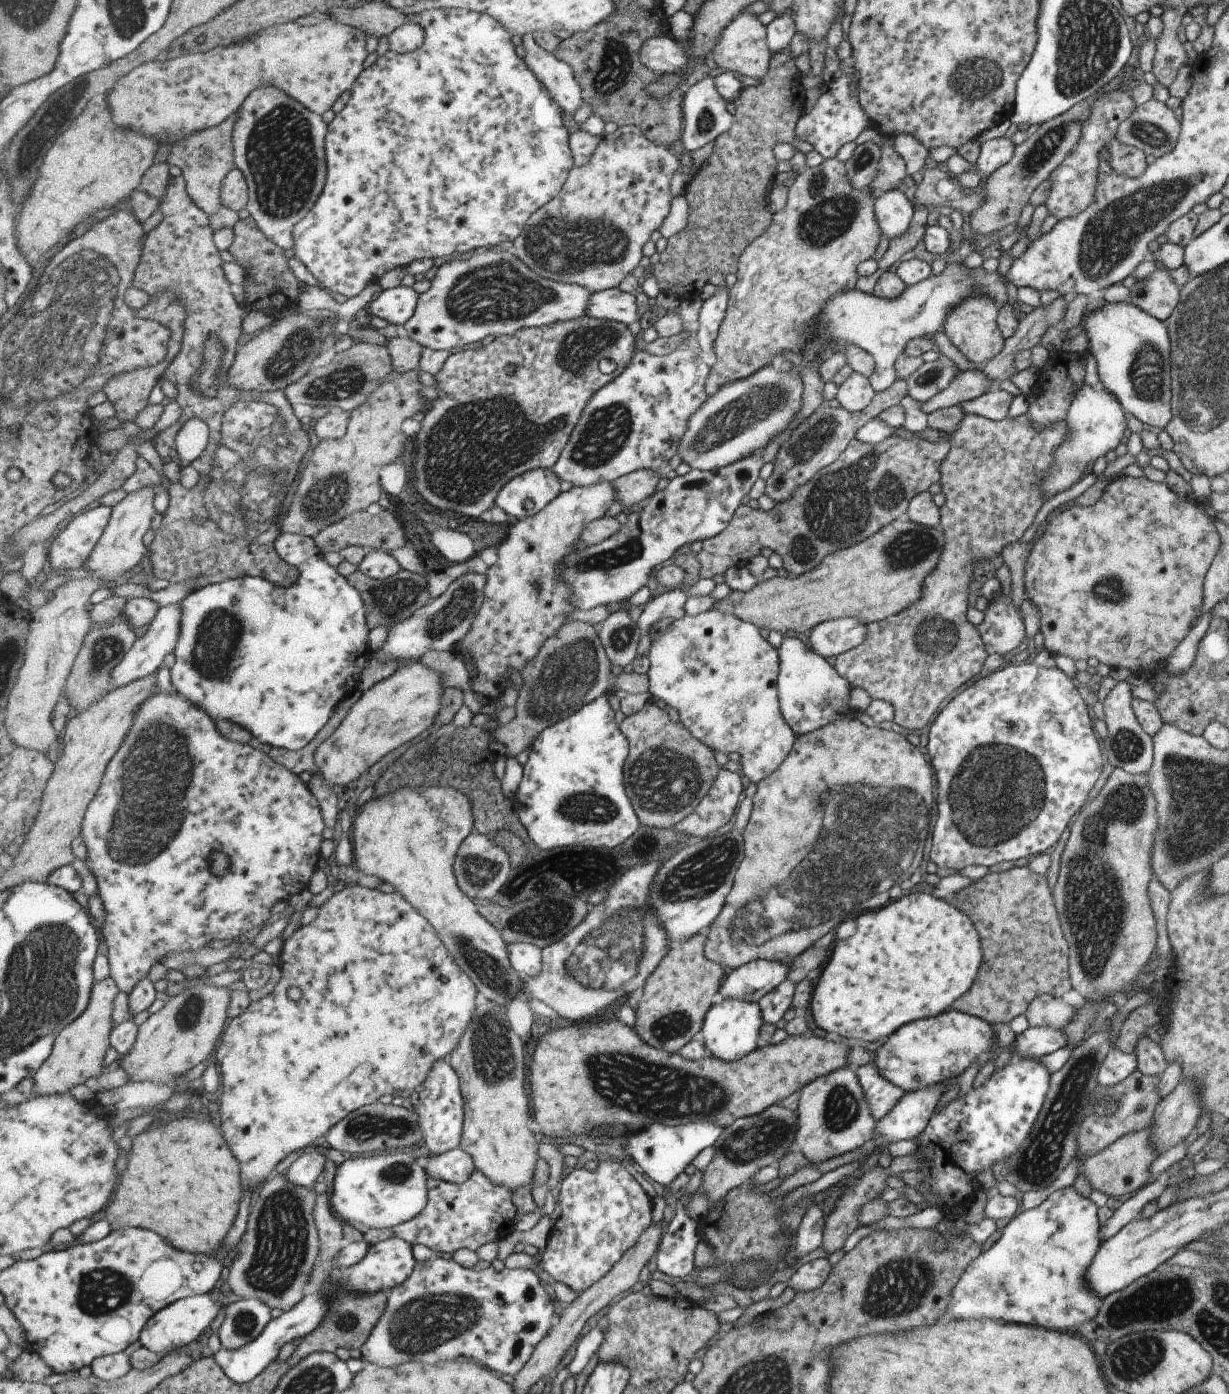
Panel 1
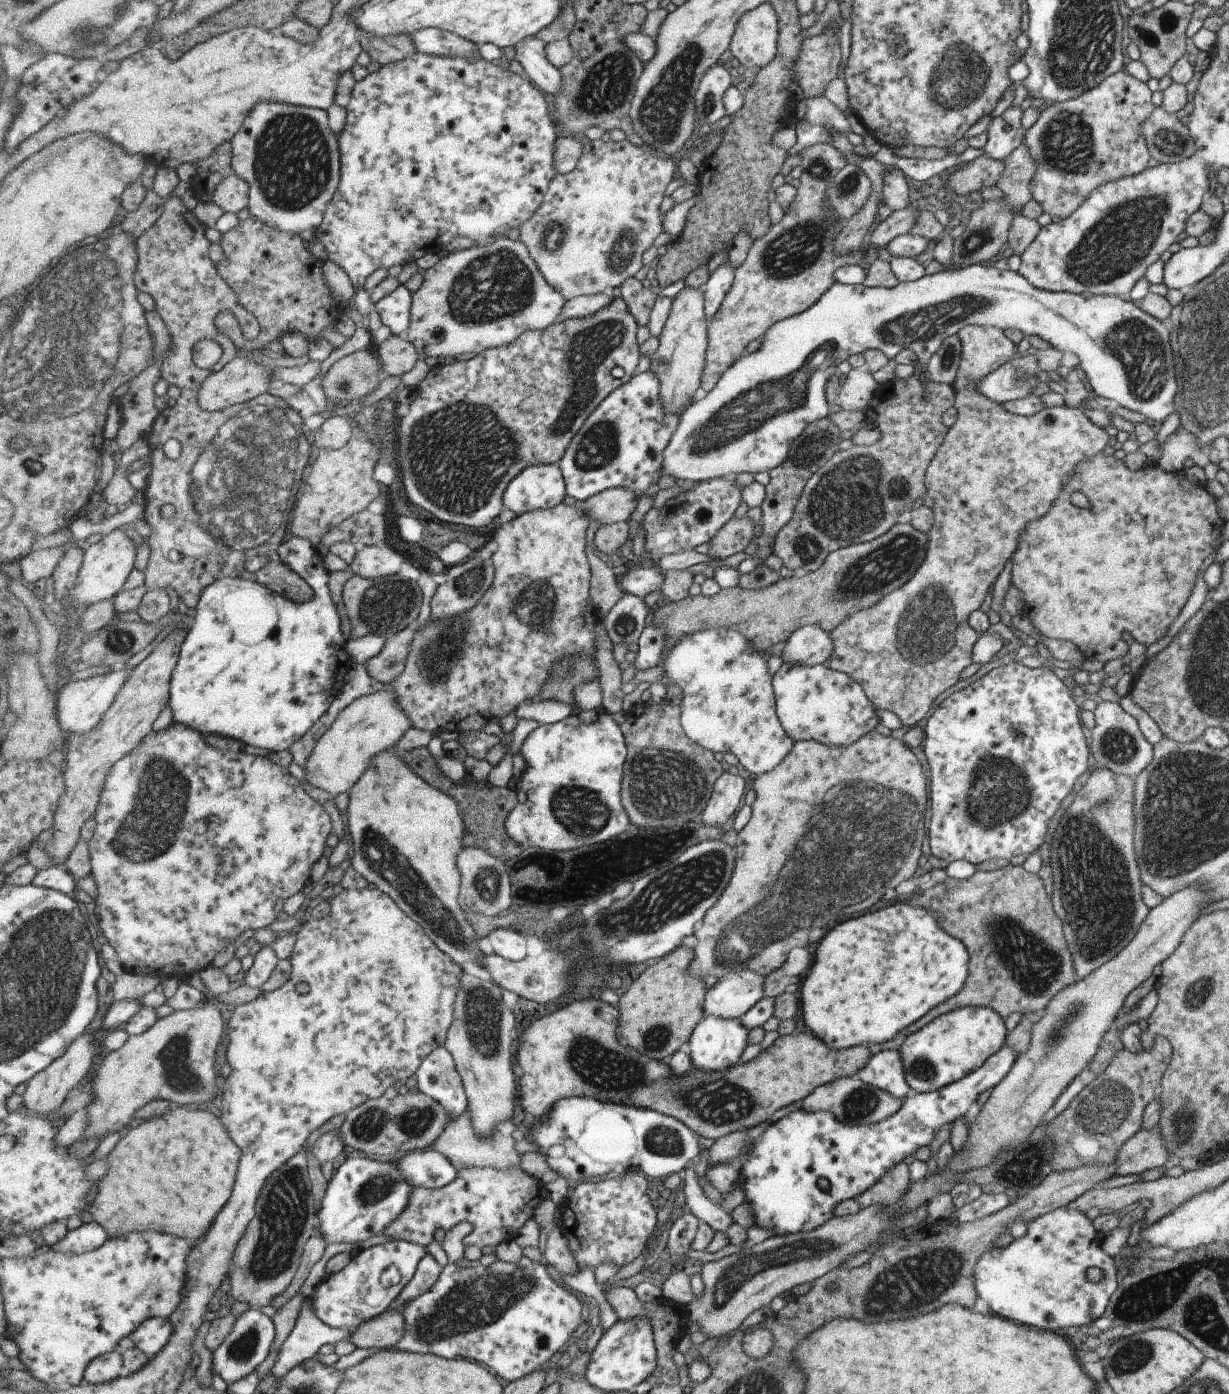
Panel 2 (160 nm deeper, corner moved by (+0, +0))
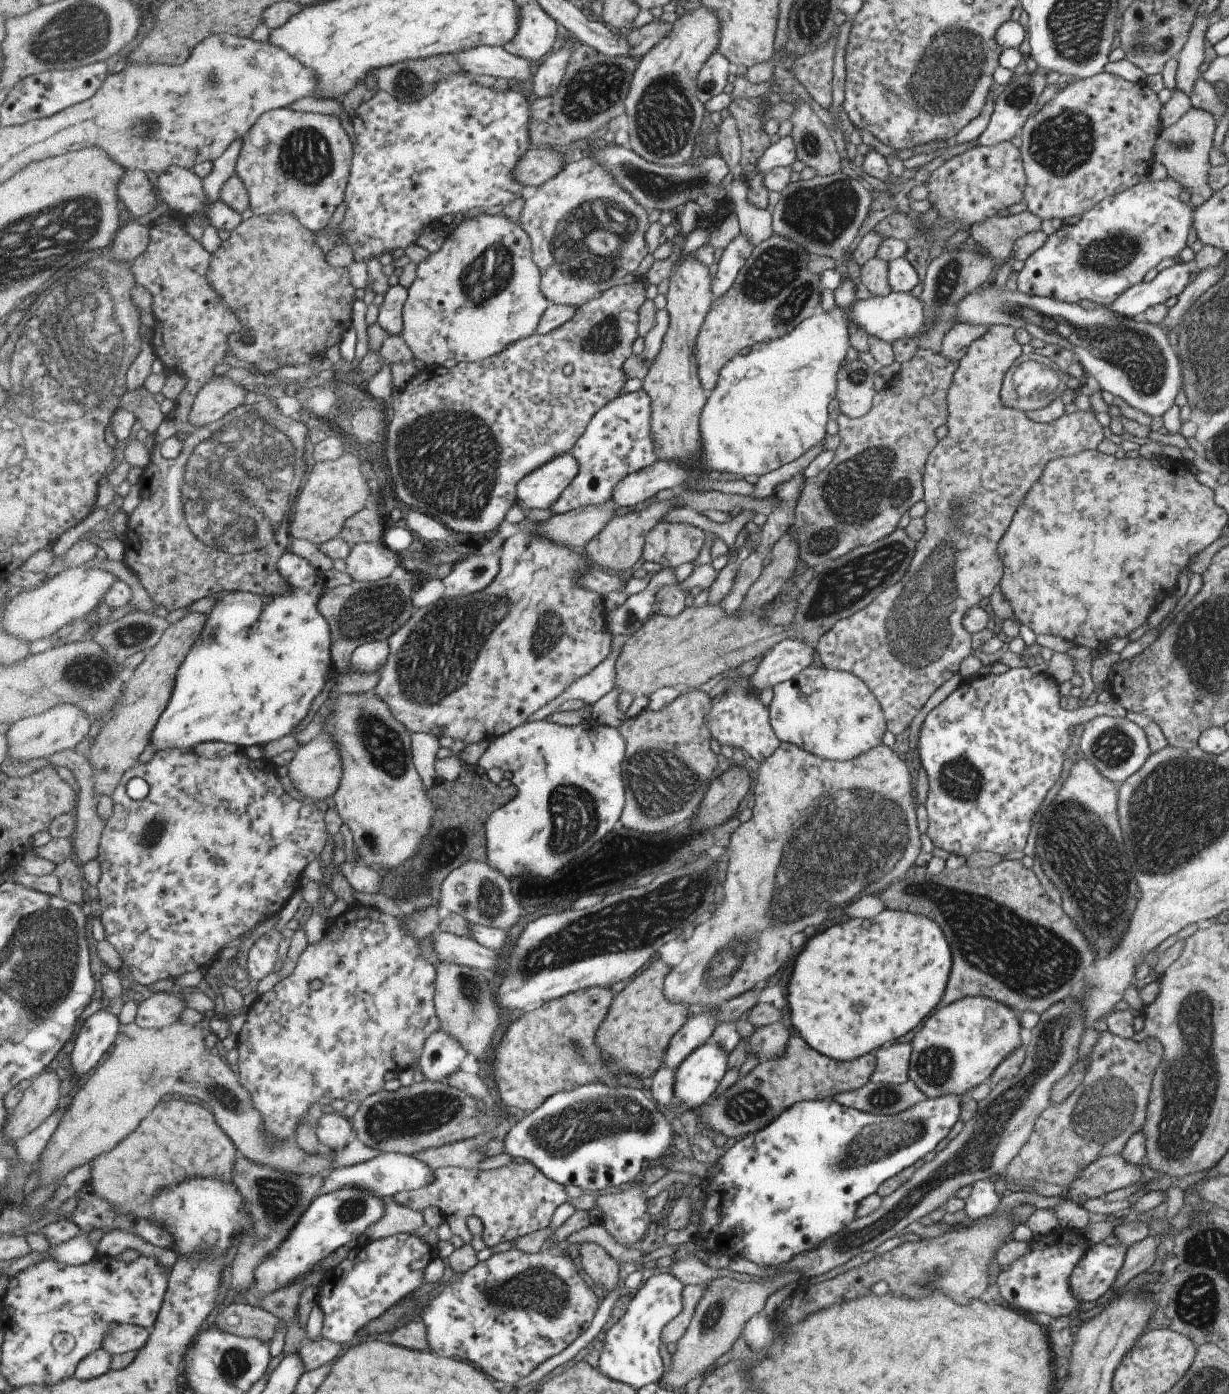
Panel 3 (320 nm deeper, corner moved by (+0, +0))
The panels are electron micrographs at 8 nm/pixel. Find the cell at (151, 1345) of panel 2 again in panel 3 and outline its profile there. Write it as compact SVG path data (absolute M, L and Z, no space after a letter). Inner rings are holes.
M134 1324L111 1326L111 1330L105 1334L105 1340L101 1342L101 1349L109 1350L113 1355L139 1352L149 1342L151 1331Z

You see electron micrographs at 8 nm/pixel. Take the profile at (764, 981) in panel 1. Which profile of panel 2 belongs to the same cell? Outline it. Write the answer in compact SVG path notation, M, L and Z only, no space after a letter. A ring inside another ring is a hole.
M735 969L711 982L705 1002L705 1016L721 1016L725 1020L739 1019L755 1002L763 986L755 970Z

